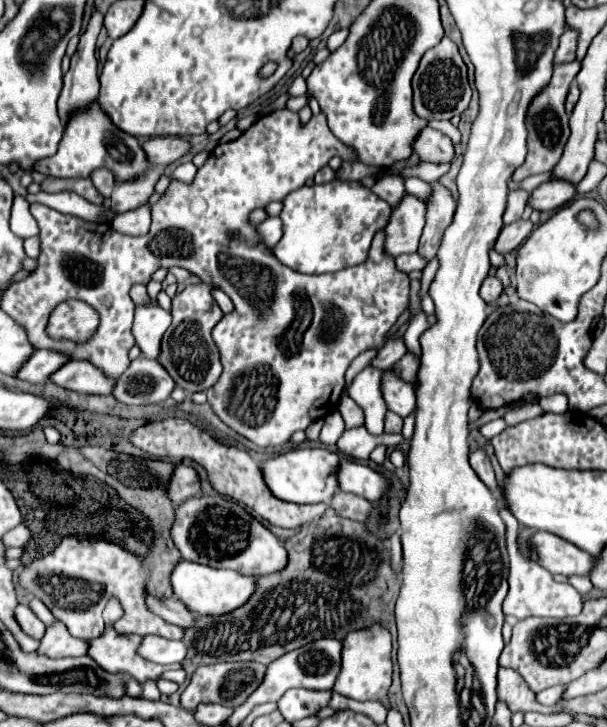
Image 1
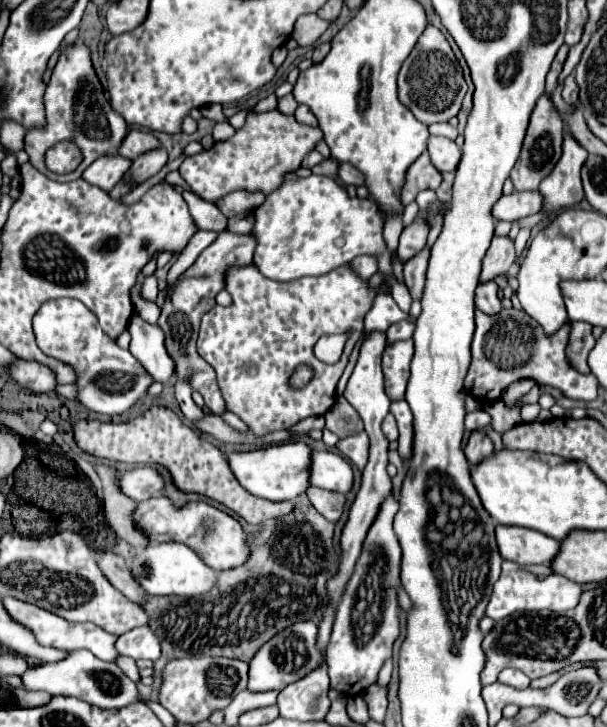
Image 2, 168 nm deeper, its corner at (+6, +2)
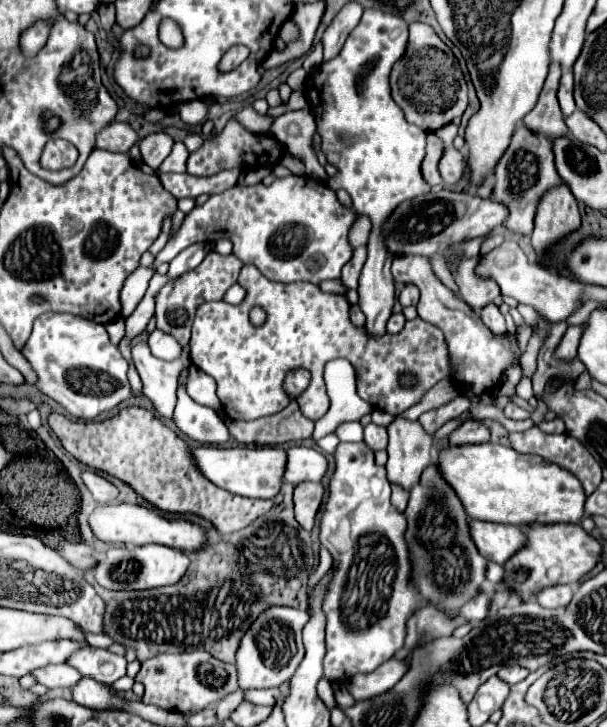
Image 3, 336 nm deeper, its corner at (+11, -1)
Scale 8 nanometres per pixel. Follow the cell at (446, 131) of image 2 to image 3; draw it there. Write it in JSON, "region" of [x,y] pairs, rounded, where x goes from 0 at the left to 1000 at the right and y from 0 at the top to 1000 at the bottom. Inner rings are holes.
{"region":[[[743,168],[743,171],[730,173],[730,176],[723,176],[717,184],[733,195],[733,201],[743,201],[746,198],[746,190],[753,187],[753,179],[756,179],[756,171],[753,168]]]}

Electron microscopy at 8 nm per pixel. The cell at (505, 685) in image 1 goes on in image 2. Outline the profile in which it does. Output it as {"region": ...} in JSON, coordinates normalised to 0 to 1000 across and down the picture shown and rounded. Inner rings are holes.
{"region":[[[830,920],[820,928],[820,937],[830,939],[830,942],[840,942],[847,948],[867,948],[867,945],[873,945],[873,934],[860,923],[853,923],[853,920]]]}

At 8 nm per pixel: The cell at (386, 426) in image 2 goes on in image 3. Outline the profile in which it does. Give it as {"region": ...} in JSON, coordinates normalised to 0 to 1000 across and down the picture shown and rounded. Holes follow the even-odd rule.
{"region":[[[621,583],[601,586],[601,611],[605,611],[614,622],[634,619],[634,616],[638,616],[638,589],[621,586]]]}

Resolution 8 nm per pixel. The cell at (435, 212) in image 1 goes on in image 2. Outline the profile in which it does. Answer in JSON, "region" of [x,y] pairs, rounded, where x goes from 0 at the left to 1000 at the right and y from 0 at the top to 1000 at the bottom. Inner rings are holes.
{"region":[[[702,337],[675,359],[666,362],[666,387],[669,387],[669,395],[675,398],[682,411],[695,409],[699,384],[702,384],[699,376],[702,376],[702,365],[705,365],[705,345],[708,345],[708,340]]]}

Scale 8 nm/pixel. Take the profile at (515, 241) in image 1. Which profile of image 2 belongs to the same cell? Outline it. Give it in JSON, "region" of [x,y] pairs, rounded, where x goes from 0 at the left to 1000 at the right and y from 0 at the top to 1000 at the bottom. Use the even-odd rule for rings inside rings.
{"region":[[[814,323],[811,337],[794,359],[794,378],[791,387],[811,387],[820,378],[834,376],[840,370],[840,365],[850,356],[850,345],[847,345],[847,329],[834,326],[820,326]]]}

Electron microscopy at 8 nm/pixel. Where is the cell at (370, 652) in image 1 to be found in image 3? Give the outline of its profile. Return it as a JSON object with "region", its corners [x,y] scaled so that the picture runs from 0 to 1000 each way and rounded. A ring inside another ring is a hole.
{"region":[[[601,608],[558,611],[552,622],[552,646],[526,715],[526,743],[549,765],[549,795],[529,834],[539,856],[532,924],[545,938],[572,938],[578,930],[614,924],[641,908],[664,891],[671,853],[707,831],[707,825],[690,817],[677,792],[680,770],[667,746],[671,715],[647,699],[641,685],[644,666],[636,645],[618,638],[616,623]],[[598,737],[608,740],[605,751],[591,748]]]}

